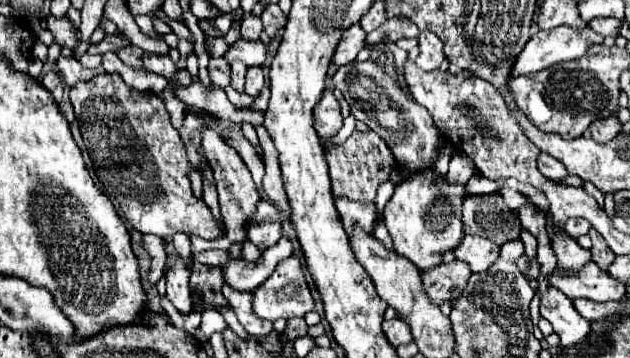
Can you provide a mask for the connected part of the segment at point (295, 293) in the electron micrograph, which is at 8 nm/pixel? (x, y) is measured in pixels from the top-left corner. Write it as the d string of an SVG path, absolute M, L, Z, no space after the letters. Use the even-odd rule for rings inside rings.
M295 256L285 258L273 272L273 276L269 276L269 280L265 280L259 288L253 290L253 312L255 316L263 318L263 320L271 320L275 322L277 318L295 318L295 316L305 316L307 312L311 312L315 306L311 292L307 288L303 270L301 270L301 262Z

